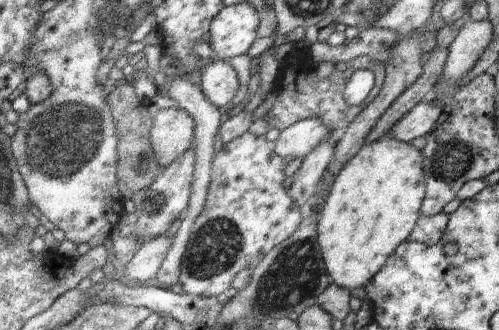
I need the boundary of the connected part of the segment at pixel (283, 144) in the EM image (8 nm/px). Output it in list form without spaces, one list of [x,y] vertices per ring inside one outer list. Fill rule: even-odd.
[[[311,117],[291,124],[281,129],[274,141],[274,151],[277,156],[285,158],[303,158],[310,153],[317,143],[331,136],[331,130],[325,127],[318,118]]]

